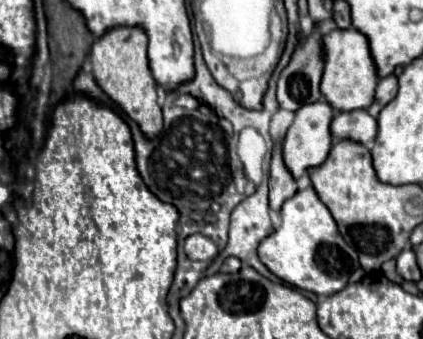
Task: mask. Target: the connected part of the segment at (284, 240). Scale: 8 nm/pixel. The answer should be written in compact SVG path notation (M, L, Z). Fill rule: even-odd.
M307 187L287 199L283 203L281 217L281 227L261 241L259 259L271 273L297 289L317 295L333 295L341 291L347 285L349 275L359 267L359 257L357 251L341 237L335 219L317 197L315 189Z

